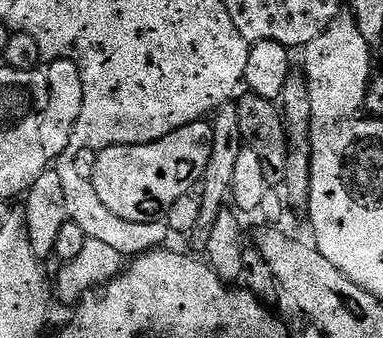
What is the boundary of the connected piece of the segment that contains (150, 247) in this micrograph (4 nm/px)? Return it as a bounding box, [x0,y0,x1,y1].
[57,163,169,259]

